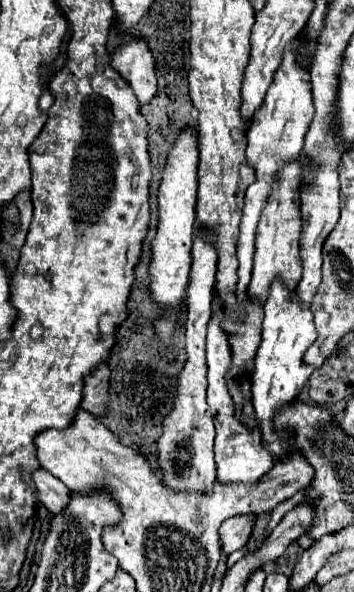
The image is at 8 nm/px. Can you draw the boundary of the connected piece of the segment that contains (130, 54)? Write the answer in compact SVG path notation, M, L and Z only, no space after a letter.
M134 40L120 46L114 52L110 64L132 86L132 92L140 106L152 100L152 96L156 94L154 58L144 40Z

